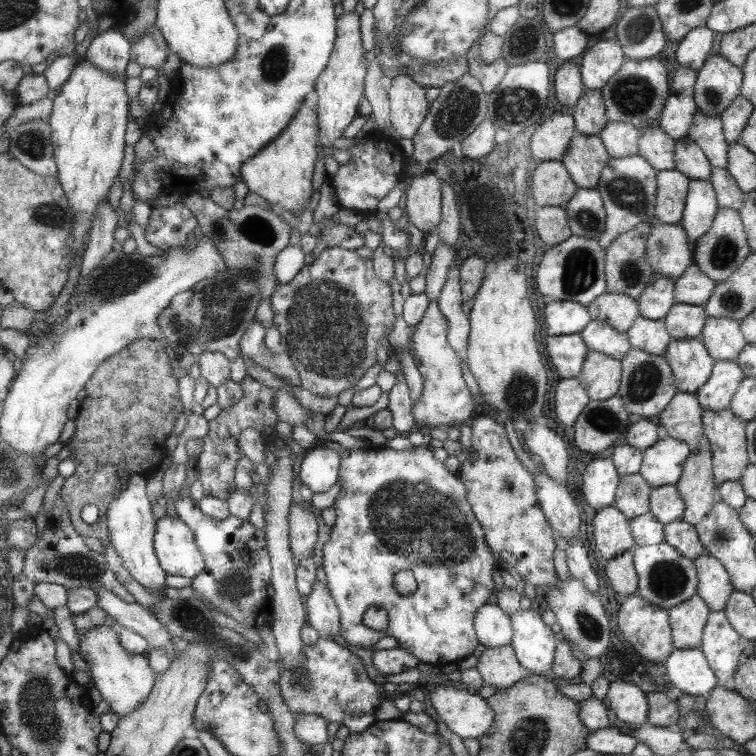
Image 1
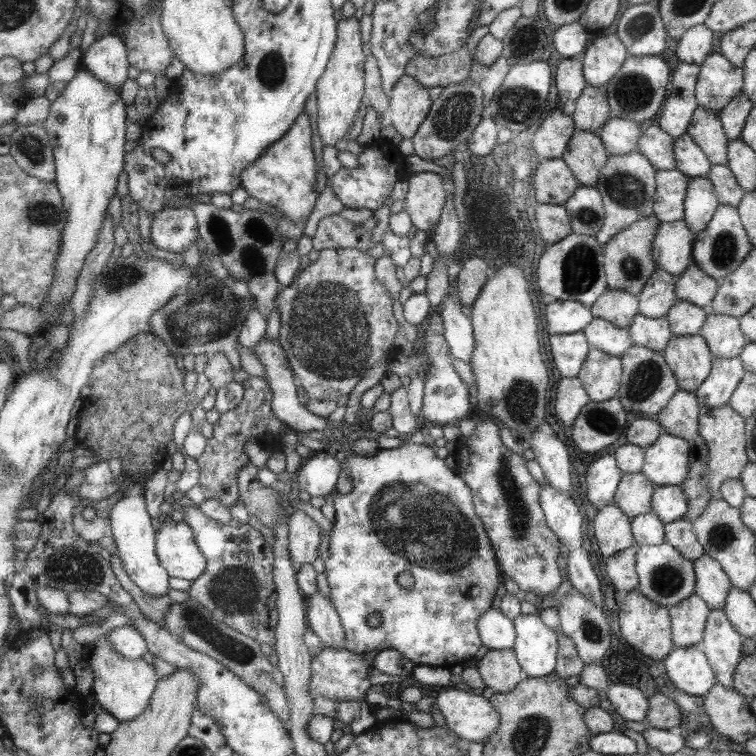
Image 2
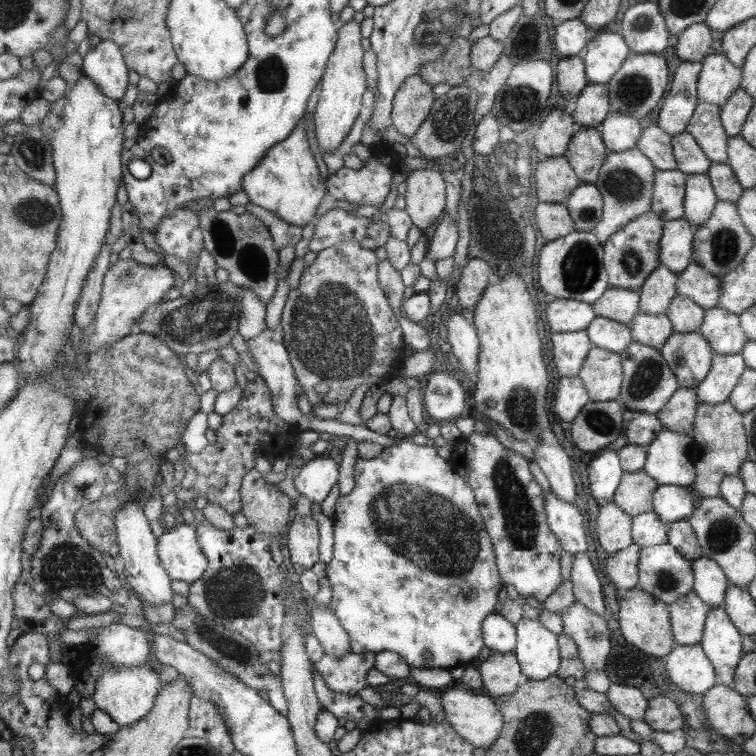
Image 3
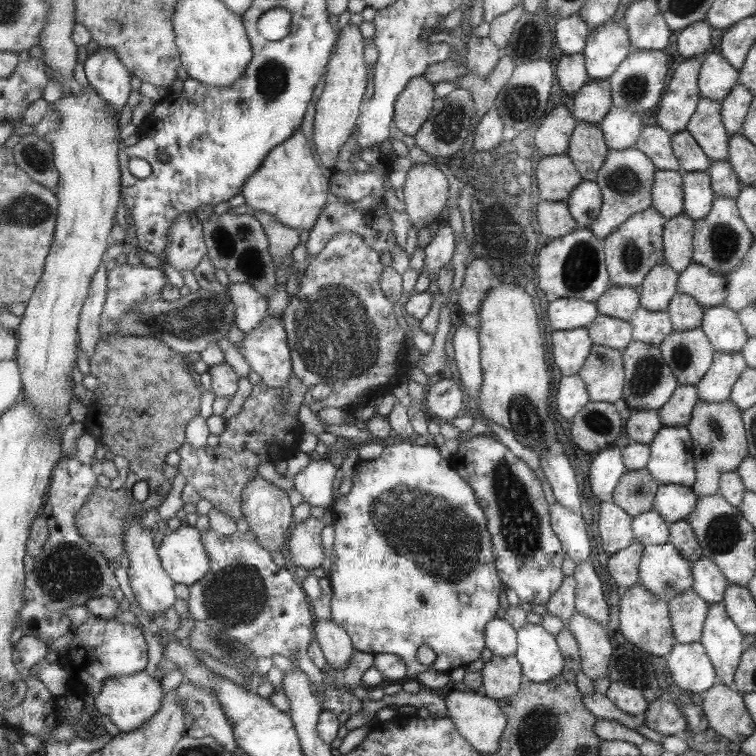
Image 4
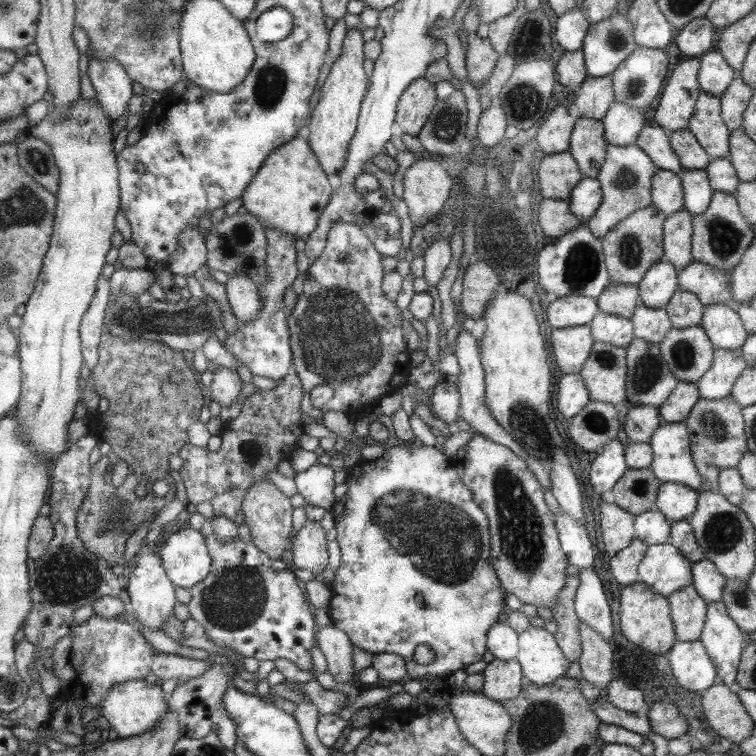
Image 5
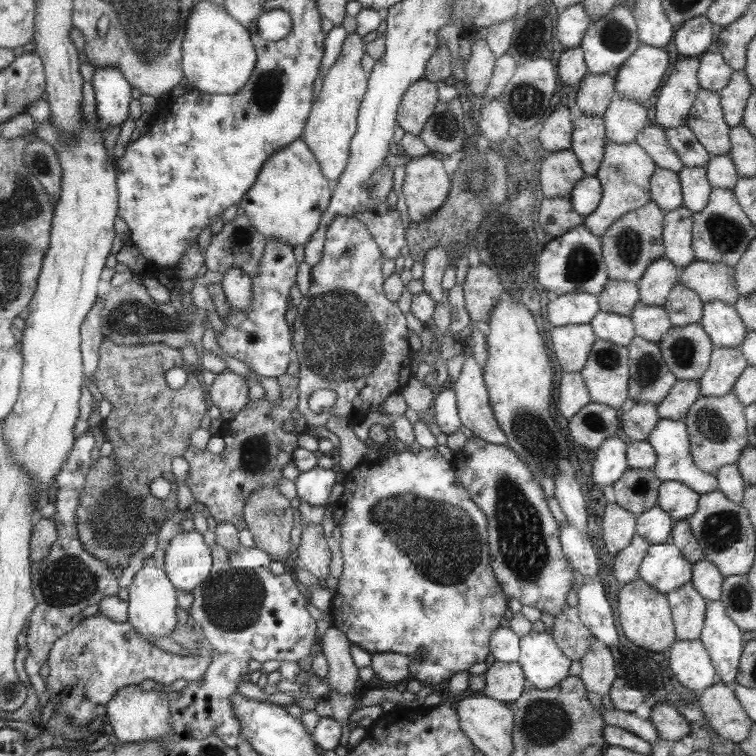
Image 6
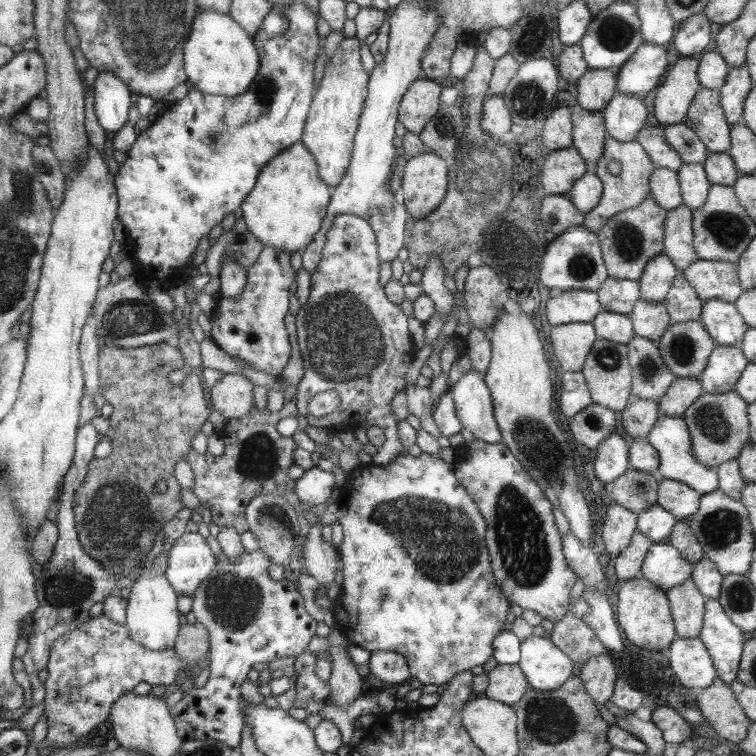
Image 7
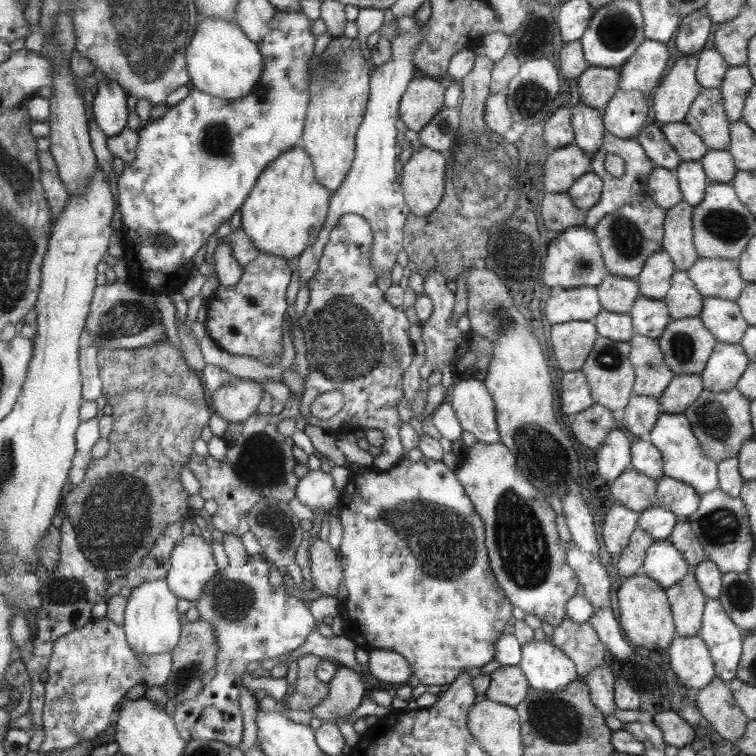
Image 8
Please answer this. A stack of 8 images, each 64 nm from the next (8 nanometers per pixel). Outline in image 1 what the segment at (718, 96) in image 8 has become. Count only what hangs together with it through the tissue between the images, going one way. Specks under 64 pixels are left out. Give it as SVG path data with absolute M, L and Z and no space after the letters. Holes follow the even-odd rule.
M697 113L688 136L700 146L716 168L727 168L729 143L726 142L724 123L719 116Z

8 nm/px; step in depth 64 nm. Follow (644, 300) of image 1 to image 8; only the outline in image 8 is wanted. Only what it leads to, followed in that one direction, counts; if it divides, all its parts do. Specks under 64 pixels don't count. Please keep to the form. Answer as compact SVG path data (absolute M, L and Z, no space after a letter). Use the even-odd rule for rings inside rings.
M665 250L650 255L646 261L644 272L636 278L640 283L641 295L662 301L672 288L675 272L676 264Z

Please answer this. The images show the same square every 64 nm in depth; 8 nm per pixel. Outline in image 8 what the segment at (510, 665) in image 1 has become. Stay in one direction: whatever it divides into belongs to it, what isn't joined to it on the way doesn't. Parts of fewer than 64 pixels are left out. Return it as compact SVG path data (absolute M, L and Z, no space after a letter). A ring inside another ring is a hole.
M500 666L490 675L486 698L506 706L517 707L529 696L532 687L521 666Z

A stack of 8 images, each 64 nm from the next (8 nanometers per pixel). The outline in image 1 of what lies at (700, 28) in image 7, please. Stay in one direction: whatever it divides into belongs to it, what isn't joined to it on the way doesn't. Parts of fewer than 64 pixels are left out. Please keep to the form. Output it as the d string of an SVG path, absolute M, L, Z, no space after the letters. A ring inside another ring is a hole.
M699 27L690 30L686 37L678 42L676 60L682 66L700 70L706 62L706 56L712 52L712 30L708 27Z

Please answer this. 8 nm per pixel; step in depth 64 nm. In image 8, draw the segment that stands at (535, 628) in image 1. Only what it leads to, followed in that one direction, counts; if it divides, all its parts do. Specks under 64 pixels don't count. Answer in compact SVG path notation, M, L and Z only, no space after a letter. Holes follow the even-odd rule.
M532 639L521 649L519 665L533 689L556 693L578 678L572 660L556 645Z

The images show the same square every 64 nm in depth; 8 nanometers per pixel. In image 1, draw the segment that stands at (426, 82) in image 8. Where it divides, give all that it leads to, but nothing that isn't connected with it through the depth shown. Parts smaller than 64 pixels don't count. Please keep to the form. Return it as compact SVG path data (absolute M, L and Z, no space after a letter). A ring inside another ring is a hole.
M408 75L392 78L389 90L390 120L398 137L417 136L422 121L429 113L429 99L425 87Z

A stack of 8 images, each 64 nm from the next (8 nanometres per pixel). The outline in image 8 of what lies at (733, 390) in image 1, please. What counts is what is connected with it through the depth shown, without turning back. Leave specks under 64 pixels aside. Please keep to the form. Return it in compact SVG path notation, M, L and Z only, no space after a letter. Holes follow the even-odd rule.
M718 343L716 348L713 350L712 356L708 360L708 365L705 367L705 371L700 374L705 391L722 393L737 388L737 383L741 381L741 377L749 368L749 362L750 358L745 353L745 347L740 343Z

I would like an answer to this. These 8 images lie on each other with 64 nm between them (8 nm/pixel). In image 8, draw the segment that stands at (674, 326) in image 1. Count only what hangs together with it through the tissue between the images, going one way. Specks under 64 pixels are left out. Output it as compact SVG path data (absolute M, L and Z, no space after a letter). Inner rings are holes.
M686 271L673 274L672 288L663 301L669 305L672 319L699 317L705 304L705 297Z

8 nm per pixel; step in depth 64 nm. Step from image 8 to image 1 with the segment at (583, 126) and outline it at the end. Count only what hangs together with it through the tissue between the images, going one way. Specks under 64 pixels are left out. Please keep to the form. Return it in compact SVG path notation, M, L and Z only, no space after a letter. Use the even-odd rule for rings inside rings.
M578 133L561 161L578 188L594 189L610 160L612 156L599 135Z

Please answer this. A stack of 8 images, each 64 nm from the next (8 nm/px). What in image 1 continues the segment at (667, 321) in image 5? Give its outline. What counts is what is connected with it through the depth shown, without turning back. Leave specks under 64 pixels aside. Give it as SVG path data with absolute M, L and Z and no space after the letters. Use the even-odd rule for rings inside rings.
M638 317L628 332L632 348L642 349L648 353L665 356L669 342L674 338L668 331L663 319L654 320Z

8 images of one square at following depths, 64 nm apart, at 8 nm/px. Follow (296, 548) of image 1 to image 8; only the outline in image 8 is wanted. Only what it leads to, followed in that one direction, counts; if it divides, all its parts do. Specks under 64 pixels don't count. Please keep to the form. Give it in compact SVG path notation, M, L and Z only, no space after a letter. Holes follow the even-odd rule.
M318 538L310 542L308 552L311 580L315 588L326 596L336 597L340 582L342 582L342 578L345 578L336 552L330 548L328 541L322 542Z

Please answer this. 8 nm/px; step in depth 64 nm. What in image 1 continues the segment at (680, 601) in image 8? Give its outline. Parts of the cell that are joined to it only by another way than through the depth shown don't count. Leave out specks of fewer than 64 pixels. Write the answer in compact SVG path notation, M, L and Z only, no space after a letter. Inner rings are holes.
M694 596L668 611L673 646L678 649L700 648L712 612L705 599Z

